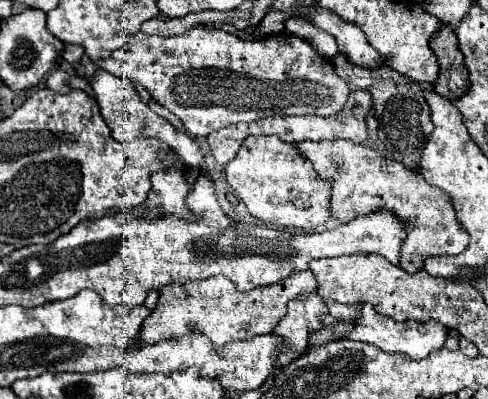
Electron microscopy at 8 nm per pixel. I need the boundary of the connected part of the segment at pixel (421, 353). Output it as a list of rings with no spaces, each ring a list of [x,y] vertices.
[[[365,303],[363,309],[361,309],[361,317],[355,323],[355,329],[347,337],[353,339],[353,341],[371,343],[385,353],[403,353],[409,359],[425,359],[431,351],[443,349],[445,339],[447,339],[447,329],[441,327],[441,323],[433,323],[433,321],[425,321],[425,323],[403,321],[403,323],[397,323],[389,317],[375,313],[373,307],[369,307],[369,303]]]

